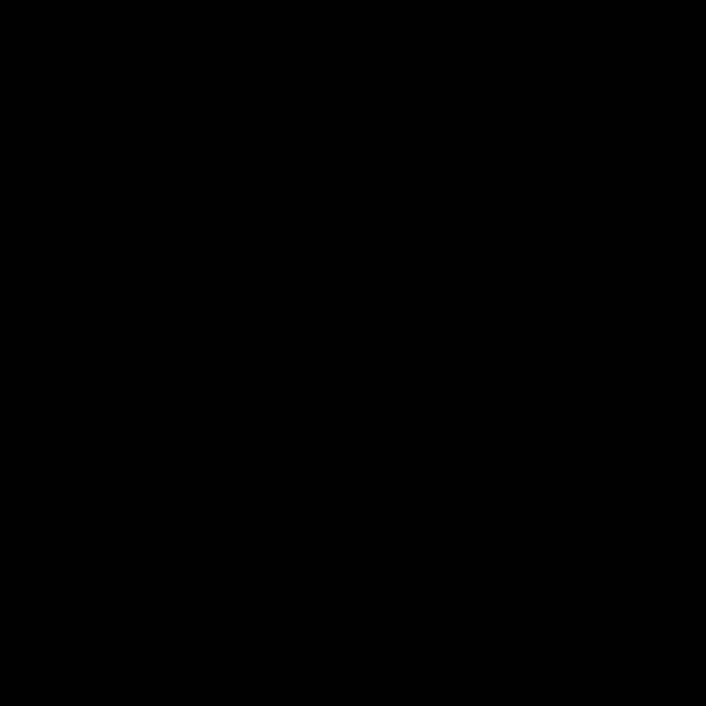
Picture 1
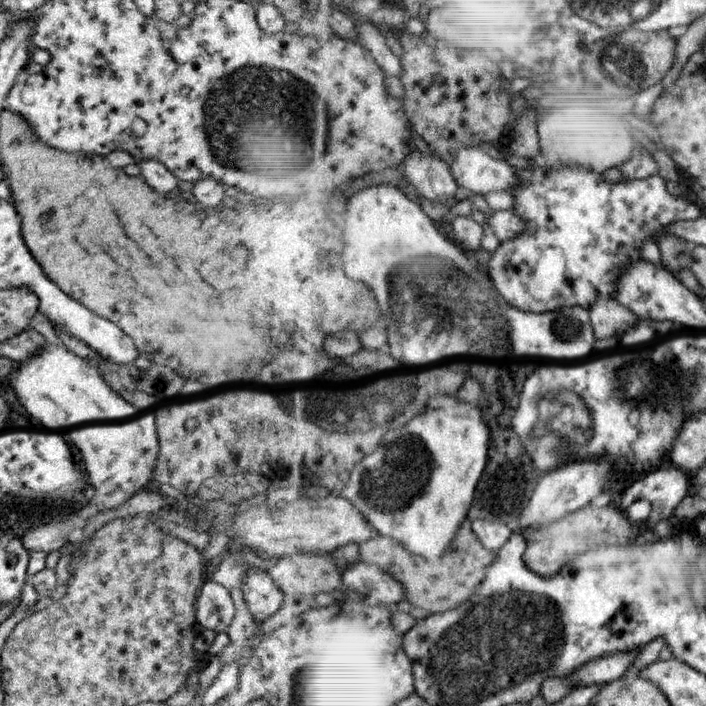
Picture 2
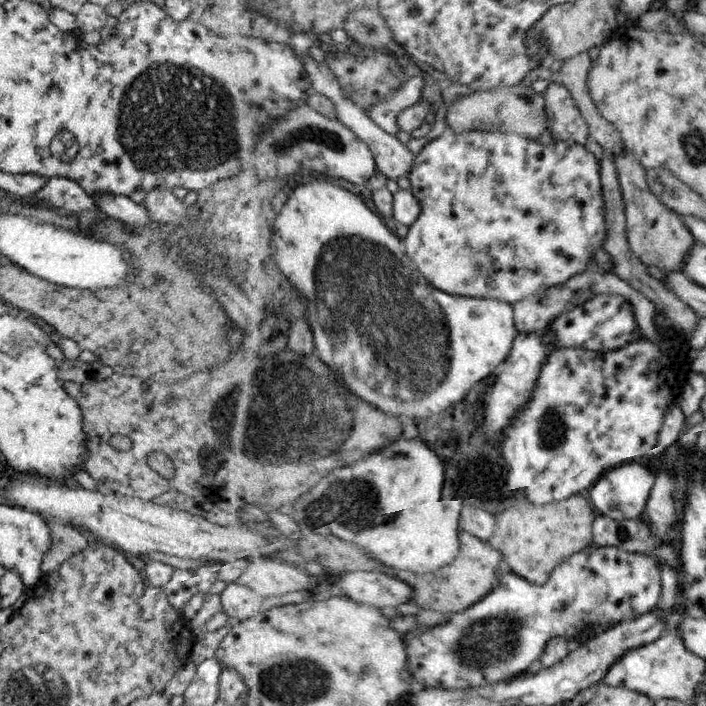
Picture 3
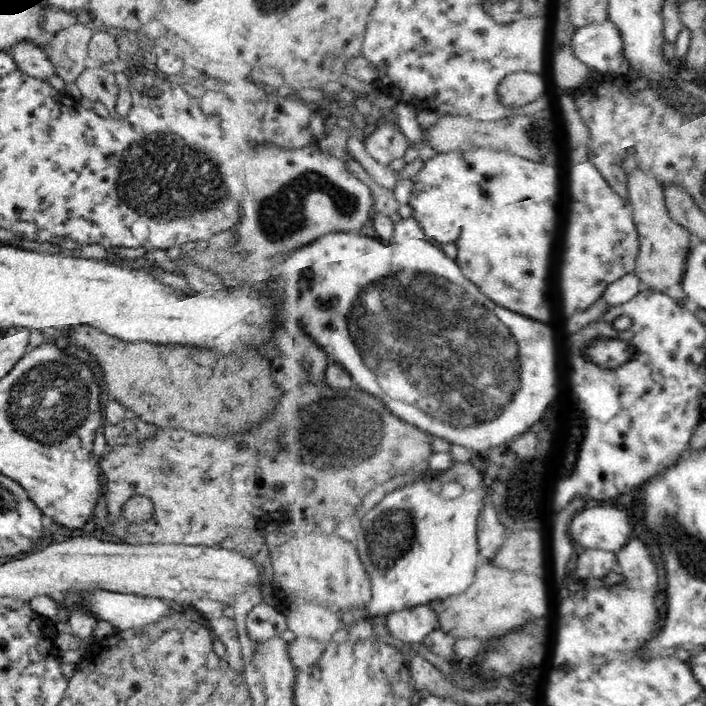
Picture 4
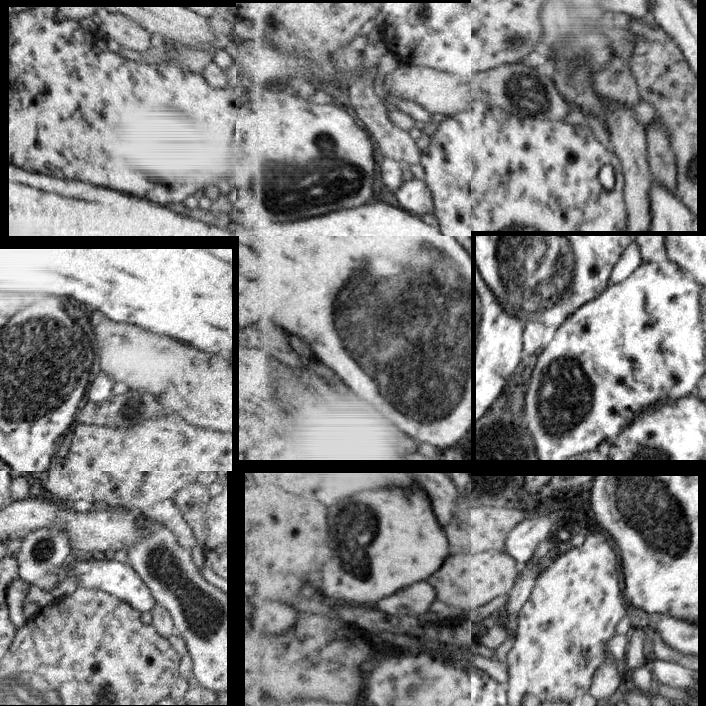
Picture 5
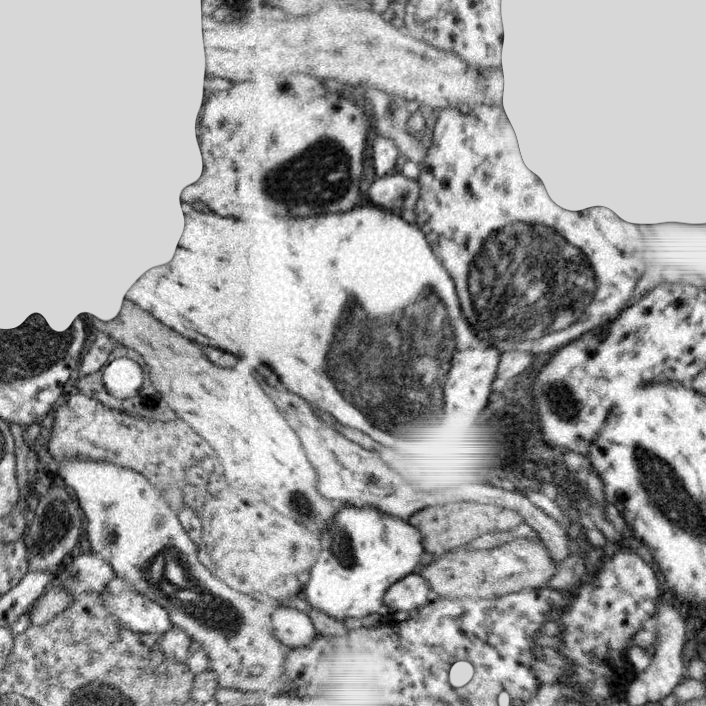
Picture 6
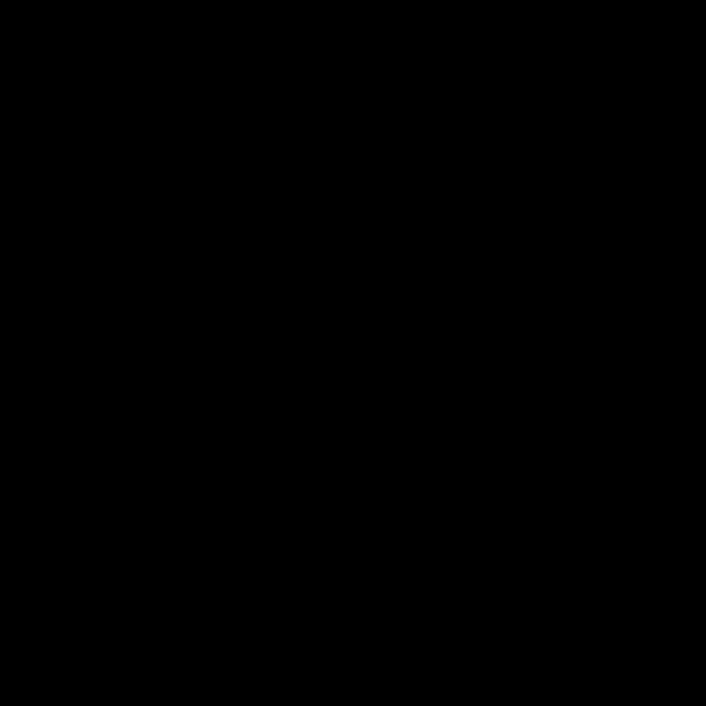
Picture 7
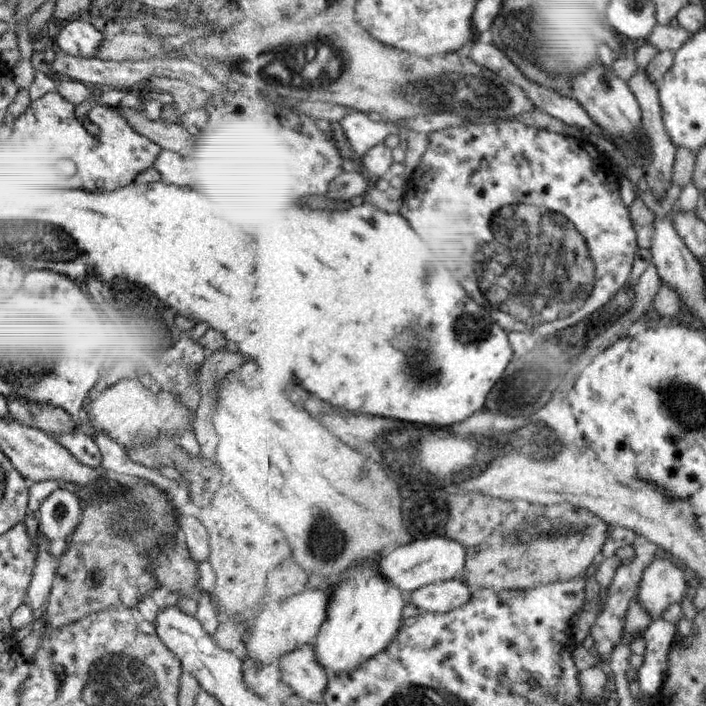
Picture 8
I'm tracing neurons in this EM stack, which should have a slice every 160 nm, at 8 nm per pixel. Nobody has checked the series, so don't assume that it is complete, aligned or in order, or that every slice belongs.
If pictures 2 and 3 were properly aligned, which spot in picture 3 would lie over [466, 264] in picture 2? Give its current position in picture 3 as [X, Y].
[390, 248]

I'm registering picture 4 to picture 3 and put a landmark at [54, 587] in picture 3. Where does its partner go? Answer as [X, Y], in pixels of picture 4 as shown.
[116, 642]

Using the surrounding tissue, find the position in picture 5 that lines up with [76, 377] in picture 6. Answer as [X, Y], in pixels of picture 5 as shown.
[79, 416]

